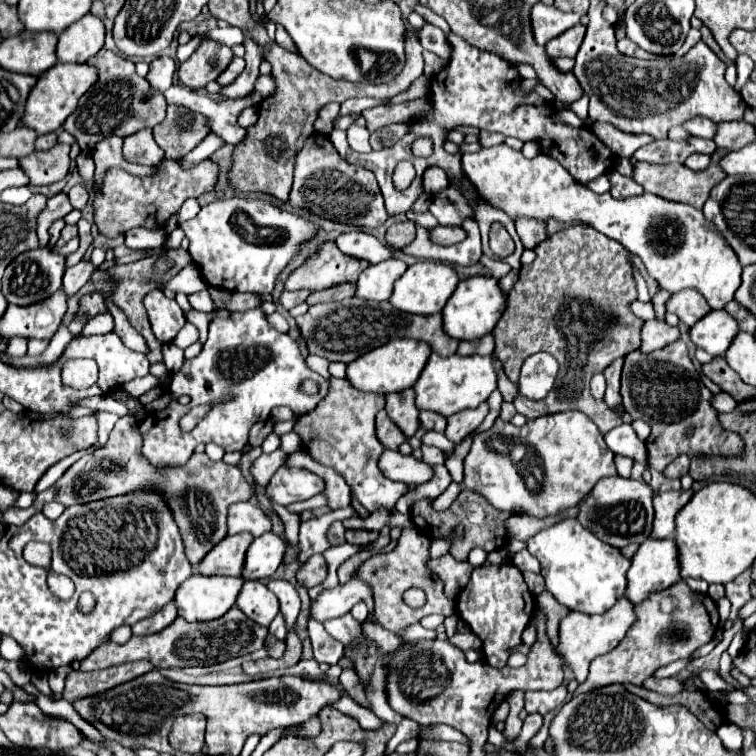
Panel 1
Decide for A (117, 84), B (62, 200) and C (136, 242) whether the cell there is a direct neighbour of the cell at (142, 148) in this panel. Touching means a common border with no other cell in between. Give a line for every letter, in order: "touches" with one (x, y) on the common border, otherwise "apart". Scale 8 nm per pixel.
A: touches (137, 131)
B: apart
C: apart

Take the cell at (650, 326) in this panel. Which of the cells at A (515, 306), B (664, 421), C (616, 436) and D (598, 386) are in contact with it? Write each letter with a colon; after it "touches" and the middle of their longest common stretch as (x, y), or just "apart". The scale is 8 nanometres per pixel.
A: touches (640, 334)
B: touches (657, 349)
C: apart
D: apart

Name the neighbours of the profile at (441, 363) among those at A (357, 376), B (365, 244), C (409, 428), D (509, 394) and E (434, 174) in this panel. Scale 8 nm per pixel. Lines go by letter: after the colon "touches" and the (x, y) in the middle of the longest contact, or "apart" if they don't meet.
A: touches (421, 370)
B: apart
C: touches (414, 399)
D: touches (494, 370)
E: apart

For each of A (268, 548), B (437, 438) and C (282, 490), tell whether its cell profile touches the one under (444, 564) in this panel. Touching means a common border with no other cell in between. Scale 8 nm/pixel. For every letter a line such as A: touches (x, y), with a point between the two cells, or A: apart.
A: apart
B: apart
C: apart

